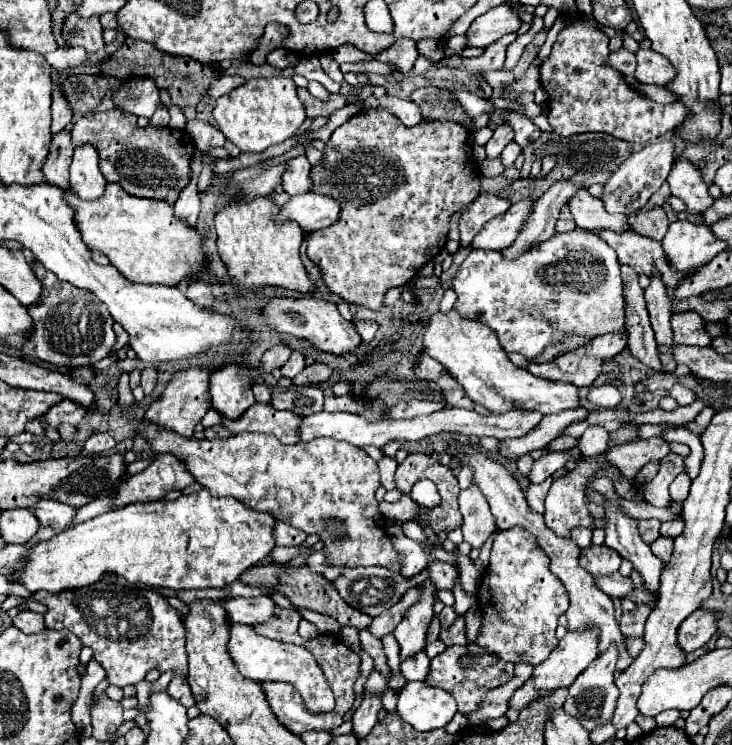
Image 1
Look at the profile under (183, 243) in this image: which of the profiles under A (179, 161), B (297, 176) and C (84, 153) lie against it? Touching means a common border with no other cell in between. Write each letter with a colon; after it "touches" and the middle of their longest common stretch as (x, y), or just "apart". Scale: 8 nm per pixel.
A: touches (139, 196)
B: apart
C: touches (84, 198)

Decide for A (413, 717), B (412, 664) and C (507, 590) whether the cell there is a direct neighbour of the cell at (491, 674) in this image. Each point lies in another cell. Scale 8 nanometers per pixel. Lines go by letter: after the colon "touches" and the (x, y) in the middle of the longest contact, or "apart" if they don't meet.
A: touches (443, 690)
B: touches (428, 672)
C: touches (492, 655)

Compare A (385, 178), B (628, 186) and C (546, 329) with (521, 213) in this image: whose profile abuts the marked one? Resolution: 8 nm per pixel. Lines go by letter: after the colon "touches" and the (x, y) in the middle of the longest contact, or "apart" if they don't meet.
A: apart
B: apart
C: touches (486, 249)

